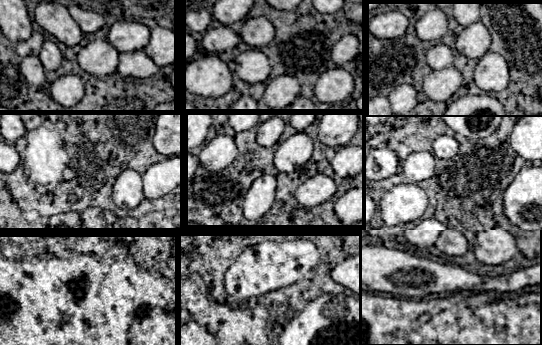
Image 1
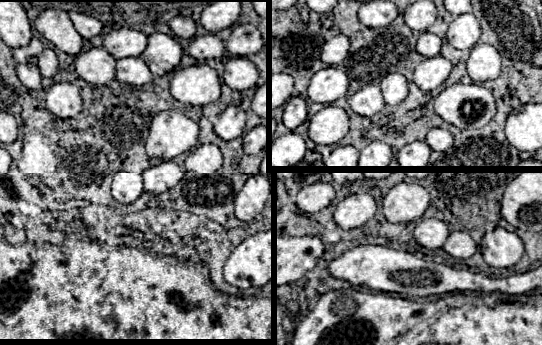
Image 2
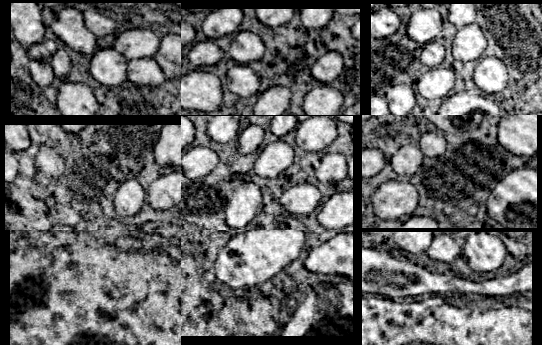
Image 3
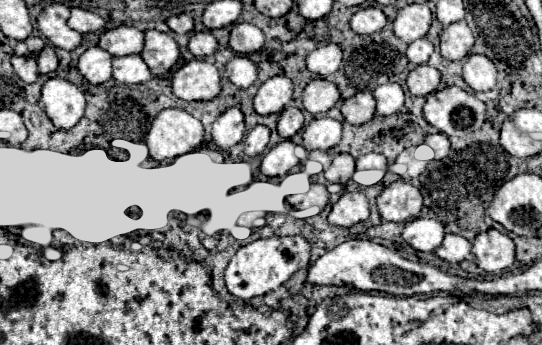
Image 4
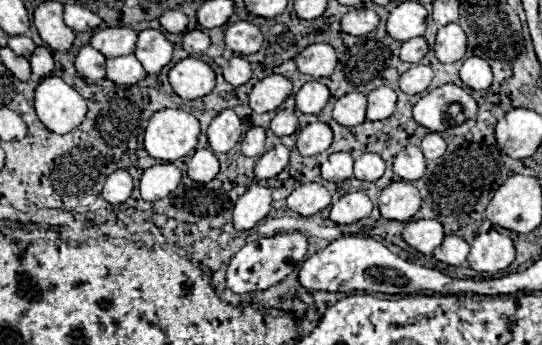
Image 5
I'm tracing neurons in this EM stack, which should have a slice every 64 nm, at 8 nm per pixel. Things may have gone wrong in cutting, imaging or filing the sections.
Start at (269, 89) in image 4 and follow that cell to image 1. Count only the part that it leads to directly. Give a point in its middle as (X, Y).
(283, 91)

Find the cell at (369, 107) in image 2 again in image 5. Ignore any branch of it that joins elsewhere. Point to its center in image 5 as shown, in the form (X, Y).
(351, 111)

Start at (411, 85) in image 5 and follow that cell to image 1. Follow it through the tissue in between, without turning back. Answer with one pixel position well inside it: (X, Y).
(440, 85)

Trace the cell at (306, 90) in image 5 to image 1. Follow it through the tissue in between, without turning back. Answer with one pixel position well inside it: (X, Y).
(333, 87)

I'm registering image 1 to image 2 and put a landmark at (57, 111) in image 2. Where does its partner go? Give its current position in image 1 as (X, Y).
(56, 104)

